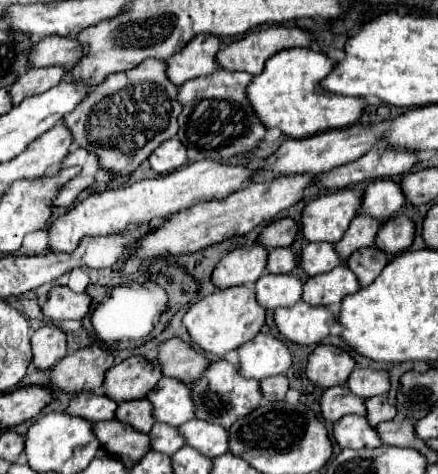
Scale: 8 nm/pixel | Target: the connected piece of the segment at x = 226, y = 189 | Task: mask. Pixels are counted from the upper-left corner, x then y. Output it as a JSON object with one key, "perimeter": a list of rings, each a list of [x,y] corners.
{"perimeter":[[[202,159],[196,163],[184,165],[172,171],[170,175],[160,175],[154,179],[136,181],[126,187],[94,193],[52,221],[48,229],[48,251],[70,253],[80,245],[82,237],[122,233],[130,223],[148,225],[150,221],[166,219],[168,215],[180,213],[182,209],[190,209],[198,203],[212,201],[212,199],[224,199],[228,193],[234,193],[236,189],[242,189],[242,185],[250,183],[252,181],[250,173],[252,169],[248,169],[244,163],[224,165],[224,163]]]}

